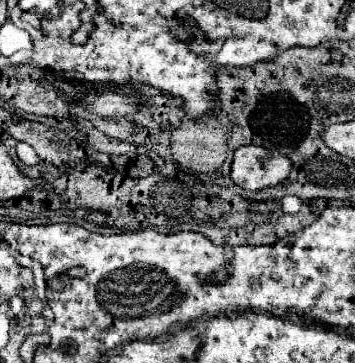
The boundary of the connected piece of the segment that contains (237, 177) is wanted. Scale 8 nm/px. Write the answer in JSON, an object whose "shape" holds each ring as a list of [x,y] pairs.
{"shape":[[[247,144],[235,150],[231,180],[251,192],[283,182],[291,172],[291,162],[277,150]]]}

